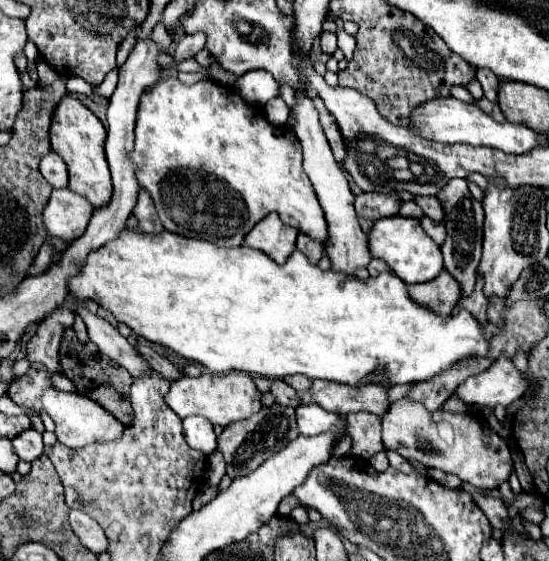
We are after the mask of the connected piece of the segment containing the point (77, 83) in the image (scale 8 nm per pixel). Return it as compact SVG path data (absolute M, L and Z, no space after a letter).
M70 76L66 81L66 89L70 93L84 94L100 104L108 104L109 99L94 93L91 85L78 76Z

